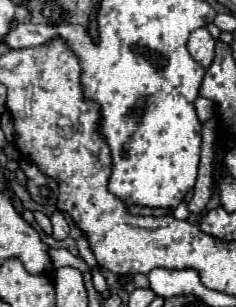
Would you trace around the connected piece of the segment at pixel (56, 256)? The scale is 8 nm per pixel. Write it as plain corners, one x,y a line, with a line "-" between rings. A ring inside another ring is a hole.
50,249
49,256
51,256
51,262
56,269
70,266
81,270
81,272
89,271
86,262
81,257
75,256
69,252
67,249

